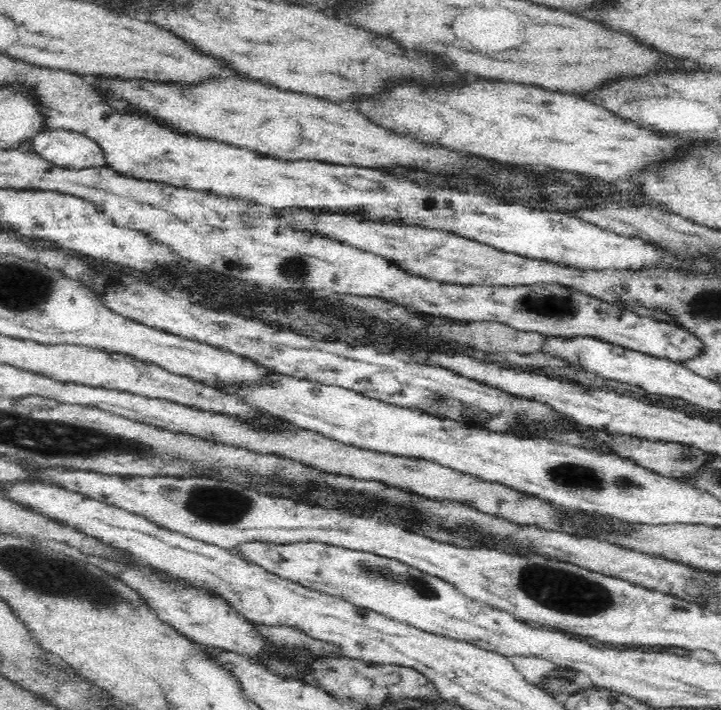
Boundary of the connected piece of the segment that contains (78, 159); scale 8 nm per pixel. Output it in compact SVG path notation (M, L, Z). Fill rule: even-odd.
M44 129L30 140L30 144L31 150L40 158L62 168L83 169L108 166L103 148L94 139L74 130Z

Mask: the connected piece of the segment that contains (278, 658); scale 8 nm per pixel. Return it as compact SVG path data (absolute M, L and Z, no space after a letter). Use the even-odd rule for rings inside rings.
M254 623L254 633L259 636L259 641L263 642L262 651L254 656L254 662L262 665L262 668L268 669L270 673L278 675L288 680L300 680L304 681L306 684L314 684L314 686L319 686L317 682L317 677L314 675L316 672L316 662L322 660L333 660L334 657L338 657L338 660L346 659L350 660L352 658L345 654L345 651L341 649L336 643L326 643L321 639L314 639L310 637L310 634L306 634L304 630L300 630L297 626L266 626L265 624Z

